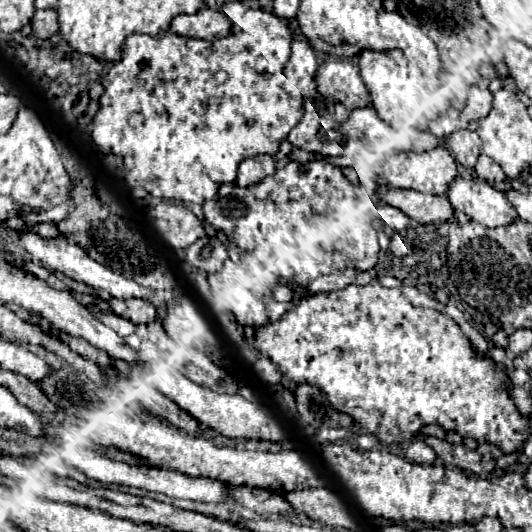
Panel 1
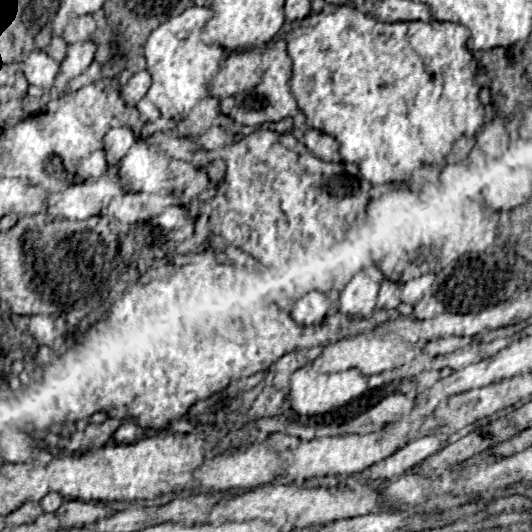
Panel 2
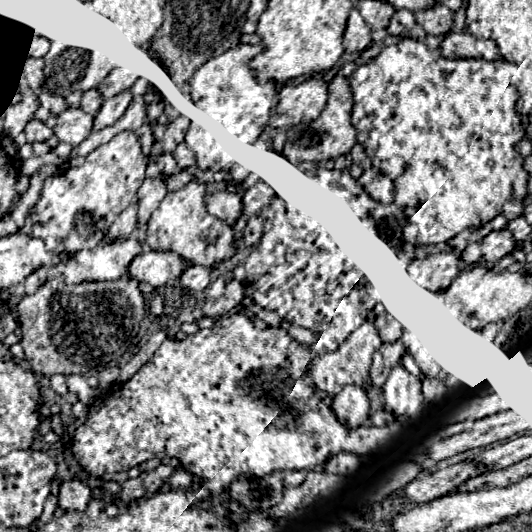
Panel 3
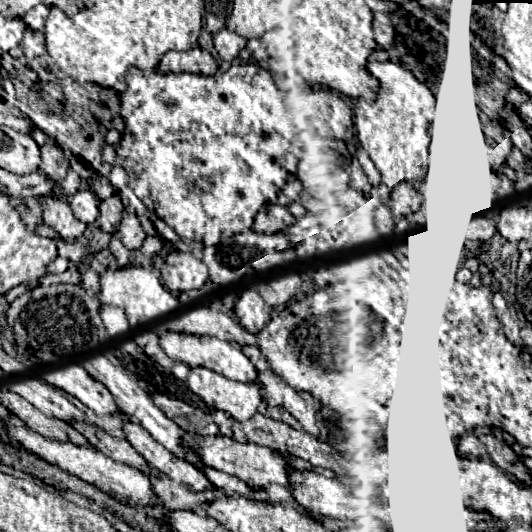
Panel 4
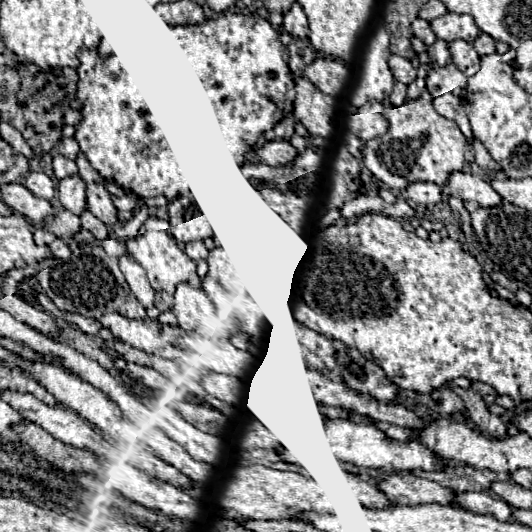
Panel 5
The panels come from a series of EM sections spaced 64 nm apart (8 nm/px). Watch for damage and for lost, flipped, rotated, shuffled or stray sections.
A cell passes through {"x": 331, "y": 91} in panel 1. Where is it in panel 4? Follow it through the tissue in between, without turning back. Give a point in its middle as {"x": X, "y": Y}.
{"x": 332, "y": 117}

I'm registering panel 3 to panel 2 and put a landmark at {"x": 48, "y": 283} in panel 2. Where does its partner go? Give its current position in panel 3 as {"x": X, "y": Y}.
{"x": 79, "y": 345}

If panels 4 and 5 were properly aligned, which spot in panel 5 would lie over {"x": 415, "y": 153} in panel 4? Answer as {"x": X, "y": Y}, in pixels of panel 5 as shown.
{"x": 377, "y": 71}

